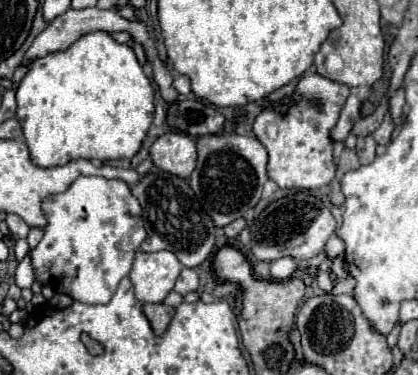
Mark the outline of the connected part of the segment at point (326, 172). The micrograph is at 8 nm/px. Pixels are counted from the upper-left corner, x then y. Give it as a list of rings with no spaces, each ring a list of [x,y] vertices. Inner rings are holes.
[[[304,74],[296,84],[294,94],[290,96],[286,114],[278,112],[274,106],[268,106],[256,116],[252,130],[254,130],[256,138],[268,150],[268,158],[270,158],[268,160],[268,176],[280,188],[312,190],[312,188],[320,188],[320,186],[324,186],[332,180],[332,176],[336,172],[336,164],[334,164],[334,140],[332,140],[330,132],[332,132],[332,128],[336,126],[336,122],[340,118],[340,110],[344,108],[348,94],[350,94],[350,88],[346,84],[328,80],[320,74]]]

